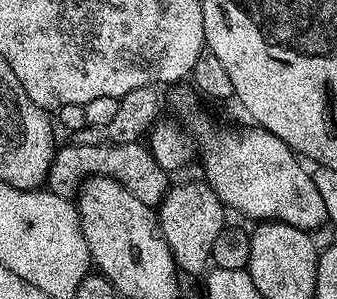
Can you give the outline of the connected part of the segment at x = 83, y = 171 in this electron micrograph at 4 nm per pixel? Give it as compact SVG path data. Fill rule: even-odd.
M136 141L134 143L118 143L112 145L77 144L61 145L51 160L45 185L47 191L58 197L73 199L79 193L80 185L90 176L104 176L114 178L120 185L125 186L134 198L138 198L144 205L154 208L163 200L170 187L169 173L158 166L152 153L147 147Z

